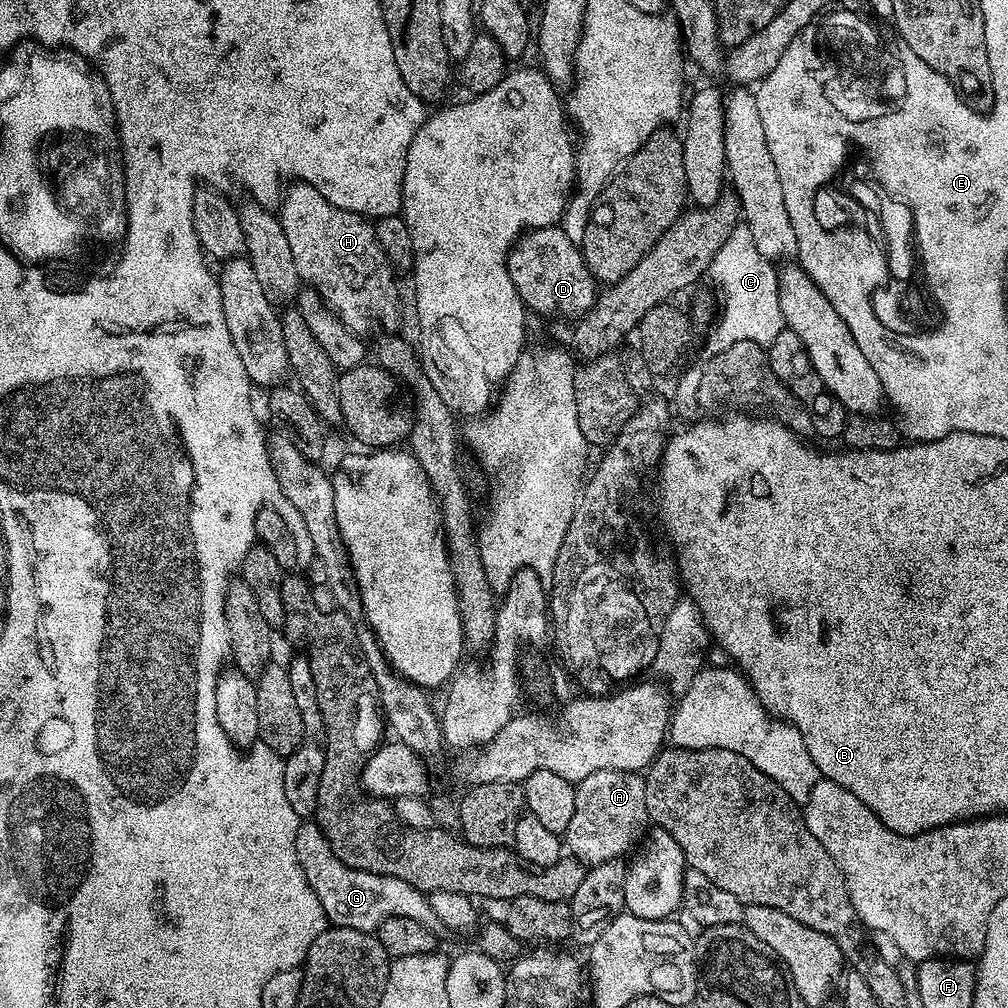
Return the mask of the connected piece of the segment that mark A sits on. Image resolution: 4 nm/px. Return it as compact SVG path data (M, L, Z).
M595 771L577 781L574 813L564 833L564 844L585 865L621 859L643 839L650 821L646 810L644 776L628 771Z

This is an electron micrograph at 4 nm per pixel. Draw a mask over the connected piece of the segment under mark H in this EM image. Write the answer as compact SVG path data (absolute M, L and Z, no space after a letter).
M292 182L287 185L278 205L278 219L286 239L290 244L290 251L294 256L301 281L324 299L328 309L355 336L369 338L392 334L396 323L400 320L400 296L396 293L396 280L392 264L386 258L382 246L376 237L375 227L365 217L356 212L347 212L334 206L313 184Z

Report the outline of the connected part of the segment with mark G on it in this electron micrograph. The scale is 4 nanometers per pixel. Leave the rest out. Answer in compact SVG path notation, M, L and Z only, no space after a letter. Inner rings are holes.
M315 822L301 823L296 835L296 853L306 874L306 882L314 890L318 902L322 902L329 925L375 933L386 918L397 916L414 918L414 922L422 922L422 926L433 930L441 927L440 919L434 910L430 910L425 893L410 886L410 882L402 882L402 878L390 878L344 864L336 857L330 842L324 837L324 831Z

